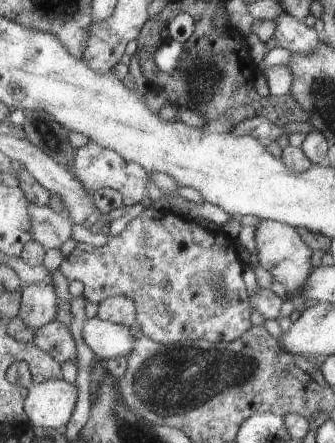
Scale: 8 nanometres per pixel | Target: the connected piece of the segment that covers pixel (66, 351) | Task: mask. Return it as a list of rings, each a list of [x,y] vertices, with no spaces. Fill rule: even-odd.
[[[54,320],[35,331],[34,344],[50,353],[60,363],[74,361],[78,357],[76,339],[72,337],[70,329],[64,323]]]

